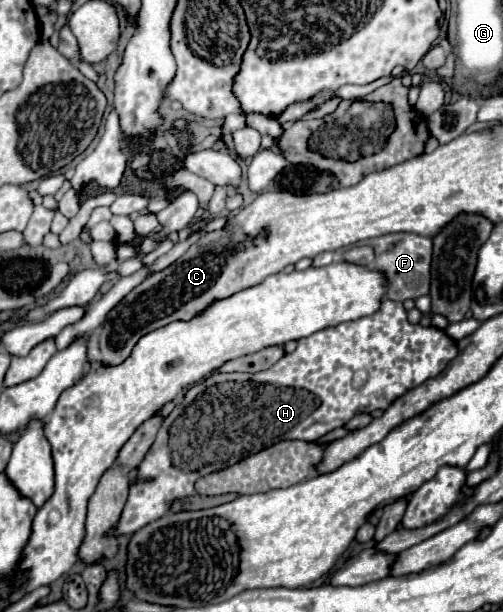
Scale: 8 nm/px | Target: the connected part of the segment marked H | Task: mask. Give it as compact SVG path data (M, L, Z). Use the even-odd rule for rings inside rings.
M384 298L380 310L372 316L342 322L334 328L316 332L306 340L298 340L298 348L292 354L284 354L268 370L256 374L212 374L210 378L190 386L186 394L176 402L176 408L170 412L170 416L164 418L154 444L138 466L138 482L130 488L122 516L116 528L108 532L108 536L134 534L142 526L154 522L156 518L162 518L176 498L194 494L194 482L200 476L232 466L242 458L260 452L260 448L276 444L276 440L314 442L326 432L344 426L356 414L386 410L408 390L420 386L428 378L438 376L446 368L446 364L456 358L456 354L456 342L444 330L438 330L434 326L424 328L420 324L410 324L406 320L404 306L400 302Z

